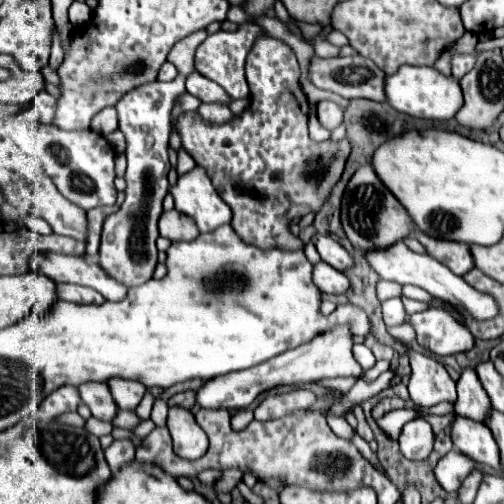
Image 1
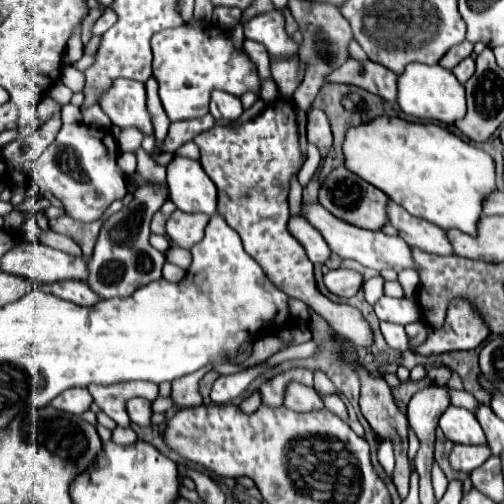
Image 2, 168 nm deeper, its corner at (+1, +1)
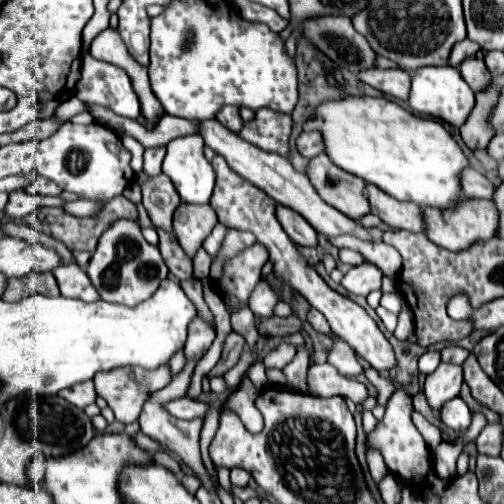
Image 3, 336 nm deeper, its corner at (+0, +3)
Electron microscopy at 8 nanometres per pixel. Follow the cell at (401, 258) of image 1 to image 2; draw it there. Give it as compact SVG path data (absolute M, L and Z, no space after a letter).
M317 201L313 203L301 203L301 217L305 217L327 241L327 245L331 247L331 251L343 259L353 259L359 261L365 267L383 271L383 269L395 269L397 273L405 267L415 269L415 265L411 265L411 249L409 245L401 239L401 237L389 237L383 231L367 231L361 227L355 227L351 223L345 223L343 219L331 215L327 209L323 209Z

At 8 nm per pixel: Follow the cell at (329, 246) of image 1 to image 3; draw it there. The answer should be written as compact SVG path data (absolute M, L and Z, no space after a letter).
M278 205L276 217L278 217L282 229L288 233L288 237L296 245L302 245L302 247L316 247L318 245L318 233L298 213L292 213L292 209L284 209L282 205Z

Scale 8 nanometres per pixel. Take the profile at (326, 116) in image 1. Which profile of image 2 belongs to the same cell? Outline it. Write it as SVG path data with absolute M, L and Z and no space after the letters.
M311 109L309 111L309 119L307 119L307 141L317 145L319 149L323 147L331 147L333 135L327 123L327 115L323 115L323 111Z

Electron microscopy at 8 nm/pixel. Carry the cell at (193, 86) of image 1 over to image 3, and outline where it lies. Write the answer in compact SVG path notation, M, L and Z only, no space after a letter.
M224 105L224 109L220 109L216 119L230 131L240 131L240 127L242 127L242 119L240 119L236 105L228 105L228 107Z

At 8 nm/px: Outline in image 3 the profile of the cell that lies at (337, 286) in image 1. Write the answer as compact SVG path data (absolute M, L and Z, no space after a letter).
M366 263L366 265L352 267L352 269L342 277L342 287L344 287L348 293L366 297L372 289L380 289L380 281L382 281L382 271L380 271L376 265Z

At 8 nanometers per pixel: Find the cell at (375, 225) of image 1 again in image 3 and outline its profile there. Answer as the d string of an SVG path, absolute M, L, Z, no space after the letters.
M326 153L316 155L308 165L308 177L318 195L352 219L360 219L370 213L368 197L364 193L366 181L336 167Z

